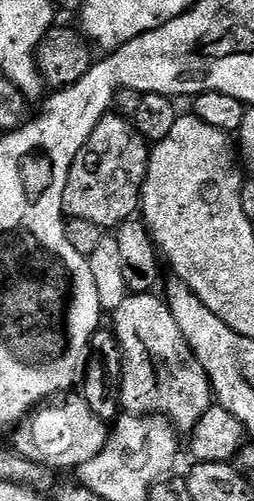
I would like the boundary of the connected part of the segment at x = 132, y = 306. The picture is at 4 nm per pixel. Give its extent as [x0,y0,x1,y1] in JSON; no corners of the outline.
[110,292,214,432]

